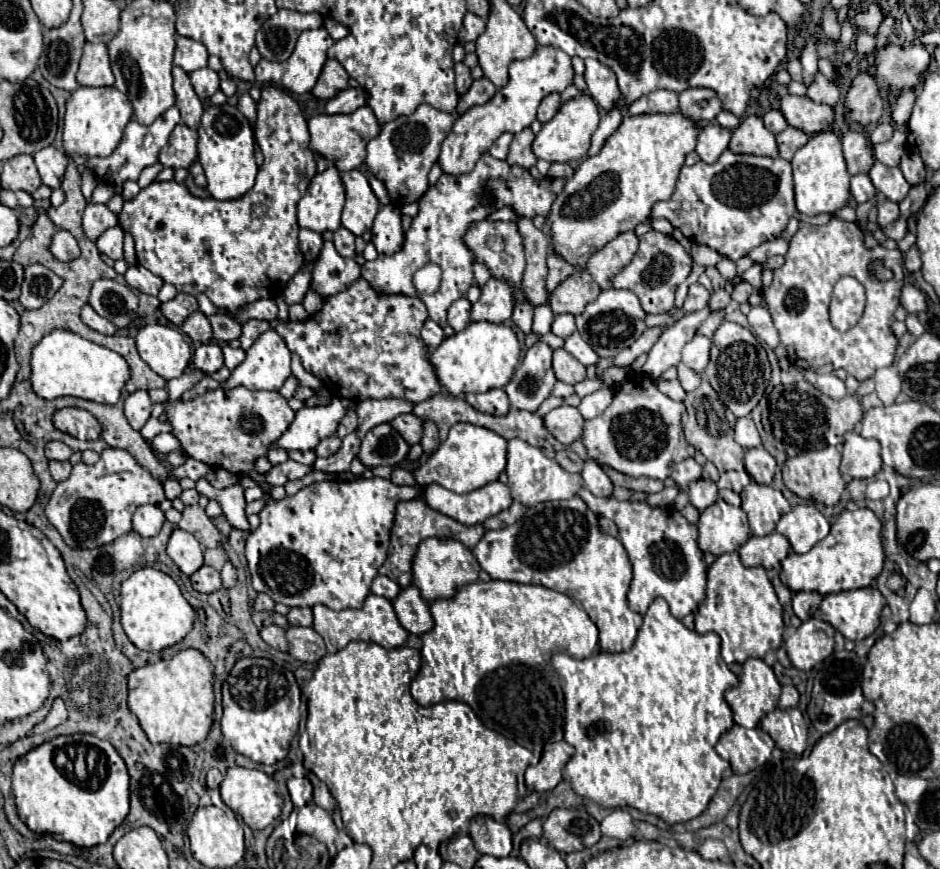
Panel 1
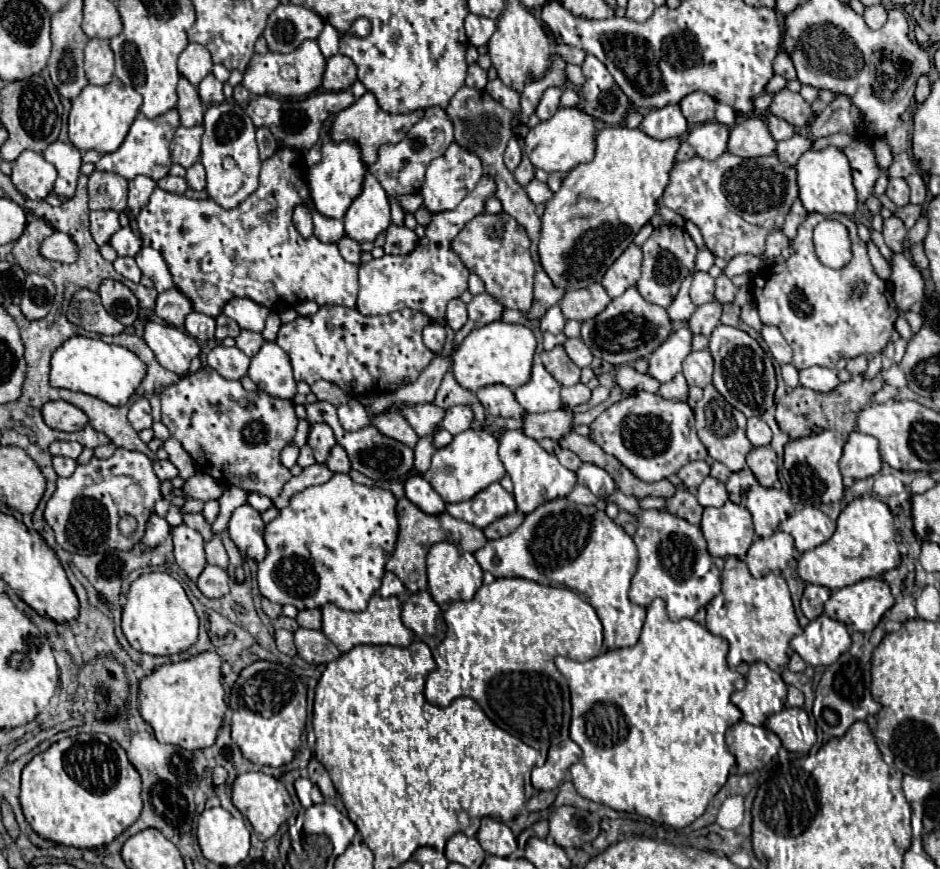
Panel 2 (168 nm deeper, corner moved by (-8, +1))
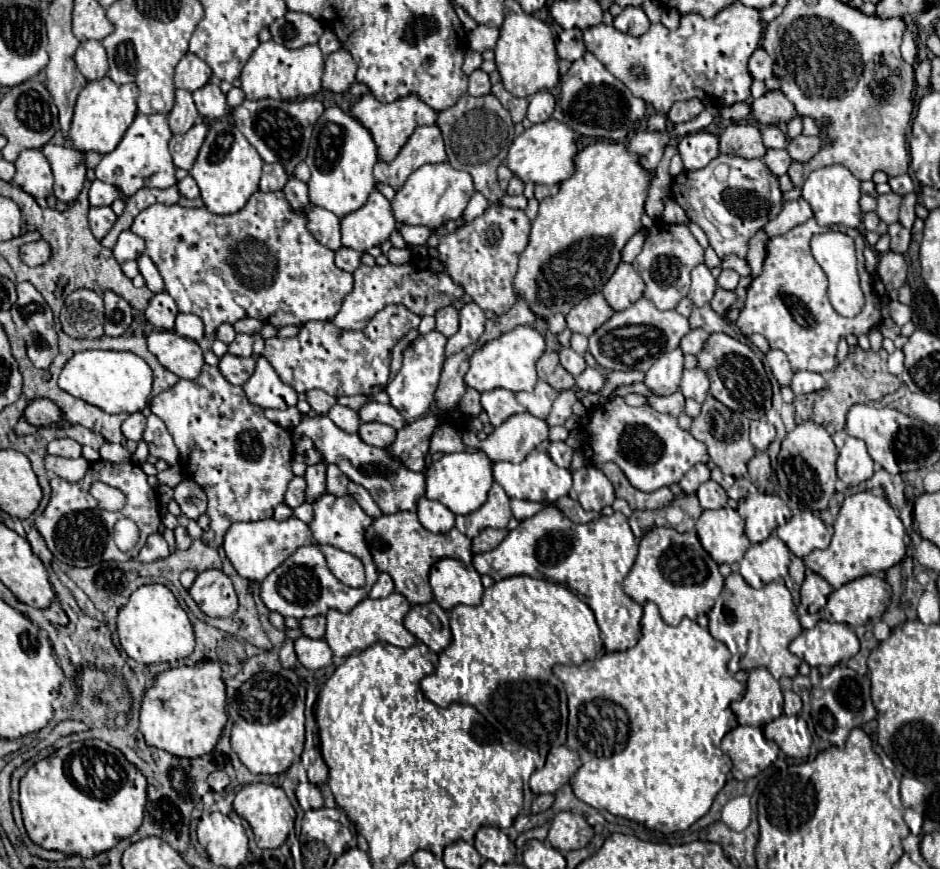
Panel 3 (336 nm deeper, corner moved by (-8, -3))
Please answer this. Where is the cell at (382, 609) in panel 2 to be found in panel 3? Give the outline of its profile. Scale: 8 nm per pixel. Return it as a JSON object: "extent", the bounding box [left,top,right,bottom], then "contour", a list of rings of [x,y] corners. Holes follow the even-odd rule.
{"extent":[325,593,415,659],"contour":[[[391,593],[385,599],[363,599],[351,613],[341,613],[329,609],[327,613],[327,633],[325,641],[329,643],[335,657],[345,659],[349,655],[357,655],[375,643],[389,643],[401,649],[409,649],[415,645],[415,635],[411,635],[403,627],[403,617],[409,611],[409,603],[401,593]]]}

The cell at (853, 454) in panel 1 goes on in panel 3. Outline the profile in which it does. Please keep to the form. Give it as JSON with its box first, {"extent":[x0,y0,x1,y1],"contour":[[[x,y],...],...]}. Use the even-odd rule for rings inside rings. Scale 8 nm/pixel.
{"extent":[837,437,873,485],"contour":[[[849,437],[845,439],[843,449],[837,459],[837,477],[847,485],[859,485],[873,475],[873,459],[867,453],[867,445],[861,439]]]}

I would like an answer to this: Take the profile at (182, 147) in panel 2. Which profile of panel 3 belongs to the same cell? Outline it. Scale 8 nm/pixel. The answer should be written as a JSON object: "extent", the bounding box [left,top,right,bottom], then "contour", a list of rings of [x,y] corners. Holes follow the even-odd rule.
{"extent":[169,121,207,171],"contour":[[[197,121],[187,133],[171,137],[169,151],[173,155],[175,167],[181,167],[185,171],[189,171],[193,167],[205,135],[207,135],[207,125],[203,121]]]}

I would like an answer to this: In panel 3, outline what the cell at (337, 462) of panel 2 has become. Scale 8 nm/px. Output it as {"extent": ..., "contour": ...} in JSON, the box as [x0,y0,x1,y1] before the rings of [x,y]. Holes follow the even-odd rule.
{"extent":[327,463,347,495],"contour":[[[333,463],[327,465],[327,491],[333,495],[345,495],[347,493],[347,475],[343,475],[339,471],[339,467],[335,467]]]}

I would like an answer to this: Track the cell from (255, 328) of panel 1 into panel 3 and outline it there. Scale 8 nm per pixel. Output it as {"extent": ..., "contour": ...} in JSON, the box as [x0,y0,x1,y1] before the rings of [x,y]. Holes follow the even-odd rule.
{"extent":[229,333,253,357],"contour":[[[239,333],[235,341],[229,345],[229,353],[239,355],[239,357],[251,357],[253,355],[253,337]]]}

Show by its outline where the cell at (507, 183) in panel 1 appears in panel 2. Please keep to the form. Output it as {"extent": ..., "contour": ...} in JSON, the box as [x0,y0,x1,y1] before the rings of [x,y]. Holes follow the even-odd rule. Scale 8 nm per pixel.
{"extent":[357,179,491,319],"contour":[[[481,179],[479,185],[467,193],[467,197],[457,205],[455,211],[433,215],[427,225],[427,233],[419,239],[417,247],[409,255],[383,255],[369,263],[359,265],[359,297],[357,311],[363,315],[385,315],[399,309],[415,309],[429,319],[443,319],[445,307],[451,299],[459,297],[467,289],[469,271],[463,267],[461,259],[451,251],[451,239],[471,221],[475,215],[483,213],[485,199],[491,197],[491,183]]]}

